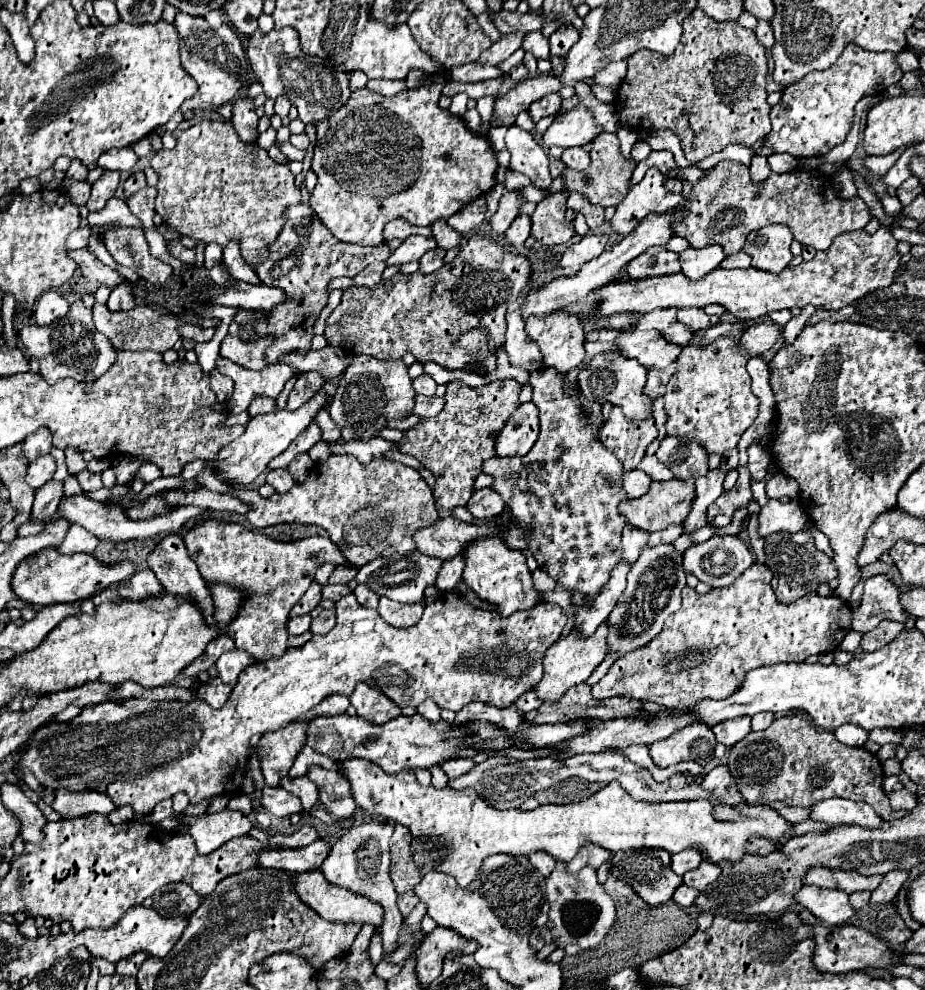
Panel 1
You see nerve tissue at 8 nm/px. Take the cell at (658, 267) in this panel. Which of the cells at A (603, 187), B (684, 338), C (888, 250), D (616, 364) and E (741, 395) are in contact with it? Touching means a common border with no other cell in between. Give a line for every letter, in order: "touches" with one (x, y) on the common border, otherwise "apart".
A: apart
B: apart
C: touches (655, 276)
D: apart
E: apart

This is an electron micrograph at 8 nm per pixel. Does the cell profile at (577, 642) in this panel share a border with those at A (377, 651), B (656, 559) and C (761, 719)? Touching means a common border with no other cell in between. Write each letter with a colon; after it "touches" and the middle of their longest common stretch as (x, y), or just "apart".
A: touches (543, 659)
B: touches (608, 635)
C: apart

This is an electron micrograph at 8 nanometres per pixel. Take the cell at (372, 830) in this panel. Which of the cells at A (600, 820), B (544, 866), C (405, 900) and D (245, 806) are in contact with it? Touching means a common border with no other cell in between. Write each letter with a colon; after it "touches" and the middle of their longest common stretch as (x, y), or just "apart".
A: touches (383, 819)
B: apart
C: touches (389, 875)
D: apart

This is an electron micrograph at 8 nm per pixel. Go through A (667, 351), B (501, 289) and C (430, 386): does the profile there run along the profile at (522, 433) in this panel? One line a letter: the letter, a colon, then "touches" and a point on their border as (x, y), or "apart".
A: apart
B: apart
C: apart

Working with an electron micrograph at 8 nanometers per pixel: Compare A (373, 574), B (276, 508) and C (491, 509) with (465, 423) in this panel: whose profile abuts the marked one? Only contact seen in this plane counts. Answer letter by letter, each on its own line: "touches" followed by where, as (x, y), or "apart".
A: apart
B: touches (433, 499)
C: touches (469, 498)

